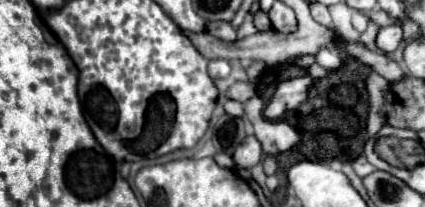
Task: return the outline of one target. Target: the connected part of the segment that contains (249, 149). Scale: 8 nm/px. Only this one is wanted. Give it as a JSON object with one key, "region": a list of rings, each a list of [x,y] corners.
{"region":[[[246,137],[234,153],[236,167],[240,167],[240,169],[252,169],[260,163],[260,159],[262,159],[262,149],[260,149],[260,143],[256,137]]]}

